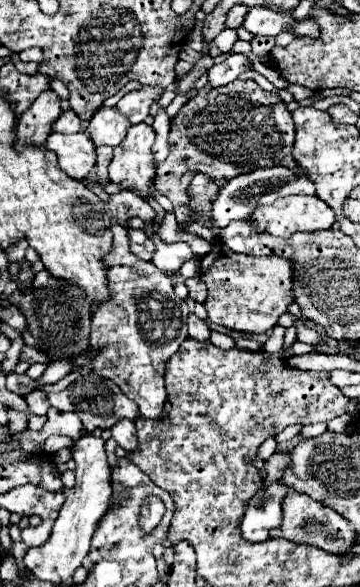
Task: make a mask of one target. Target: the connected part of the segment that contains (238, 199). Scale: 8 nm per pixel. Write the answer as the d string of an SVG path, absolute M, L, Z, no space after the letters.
M280 165L256 169L254 173L248 173L248 175L238 175L222 187L220 195L212 203L210 223L218 229L224 229L226 225L230 225L230 221L246 219L256 205L268 205L270 201L274 201L278 197L286 197L286 195L314 195L314 183L298 167L294 171L294 169L280 167Z

